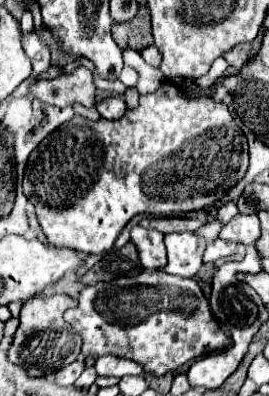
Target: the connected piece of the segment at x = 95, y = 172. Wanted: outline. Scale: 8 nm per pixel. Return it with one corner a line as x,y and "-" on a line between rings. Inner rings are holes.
163,81
163,85
147,95
139,97
139,105
135,109
127,109
125,115
121,119
109,121
109,119
99,119
99,121
87,121
79,115
75,115
71,121
65,121
61,127
57,127
55,131
51,131
39,145
37,149
29,155
27,161
27,169
25,169
25,177
23,177
23,195
35,205
37,211
37,219
39,225
47,237
47,241
53,247
71,247
71,249
79,249
81,253
105,253
113,247
115,239
119,237
119,233
123,231
123,227
131,221
131,217
139,215
139,213
149,213
149,215
185,215
189,211
199,211
203,207
209,207
217,201
221,201
227,191
231,187
235,187
237,181
243,179
245,171
249,167
249,151
247,151
247,139
243,135
243,131
239,129
239,125
233,121
233,115
229,113
225,103
217,103
211,97
187,97
177,85
171,85
171,81

